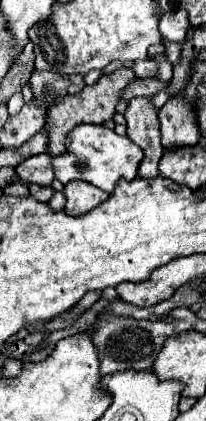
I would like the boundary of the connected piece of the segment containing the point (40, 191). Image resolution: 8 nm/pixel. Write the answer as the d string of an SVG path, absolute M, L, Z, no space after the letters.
M31 184L29 190L31 190L31 196L35 200L39 200L39 202L49 202L53 198L53 194L55 194L55 190L51 186L35 186L35 184Z

